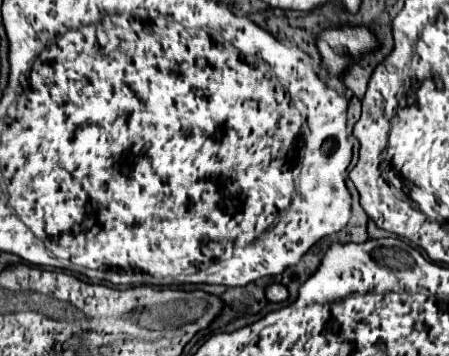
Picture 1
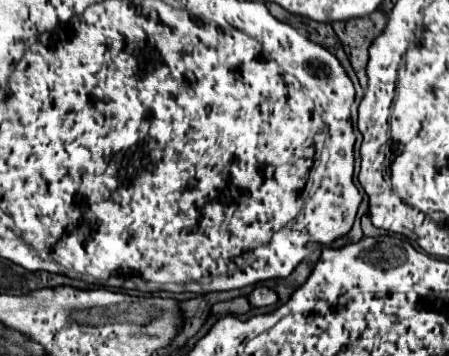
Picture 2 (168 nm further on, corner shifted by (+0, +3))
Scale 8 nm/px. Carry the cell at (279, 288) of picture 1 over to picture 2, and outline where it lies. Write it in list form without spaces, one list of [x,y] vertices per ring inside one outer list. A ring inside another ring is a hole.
[[[258,286],[258,288],[254,288],[254,290],[248,294],[248,302],[250,302],[254,308],[272,306],[272,304],[276,304],[276,300],[278,300],[278,296],[276,296],[270,288],[266,288],[266,286]]]

